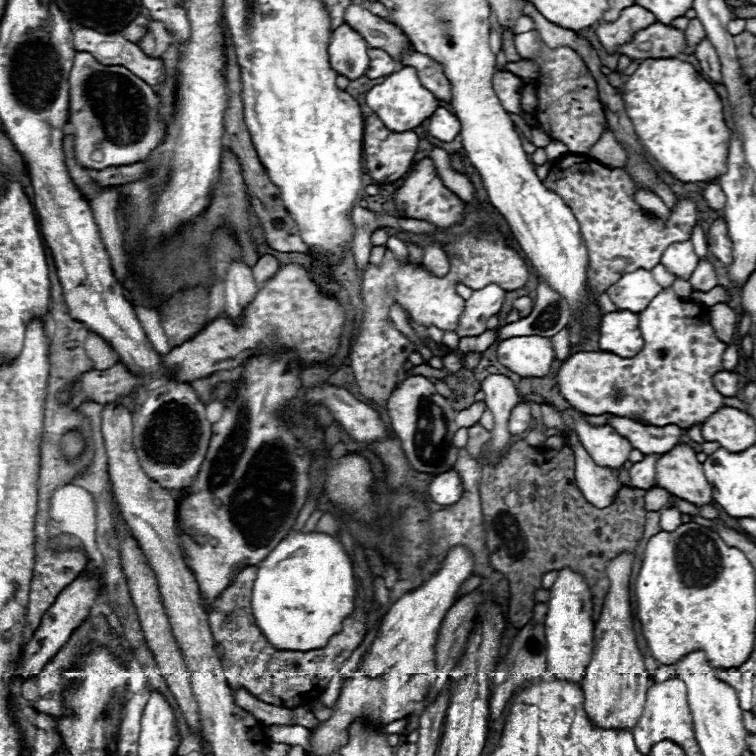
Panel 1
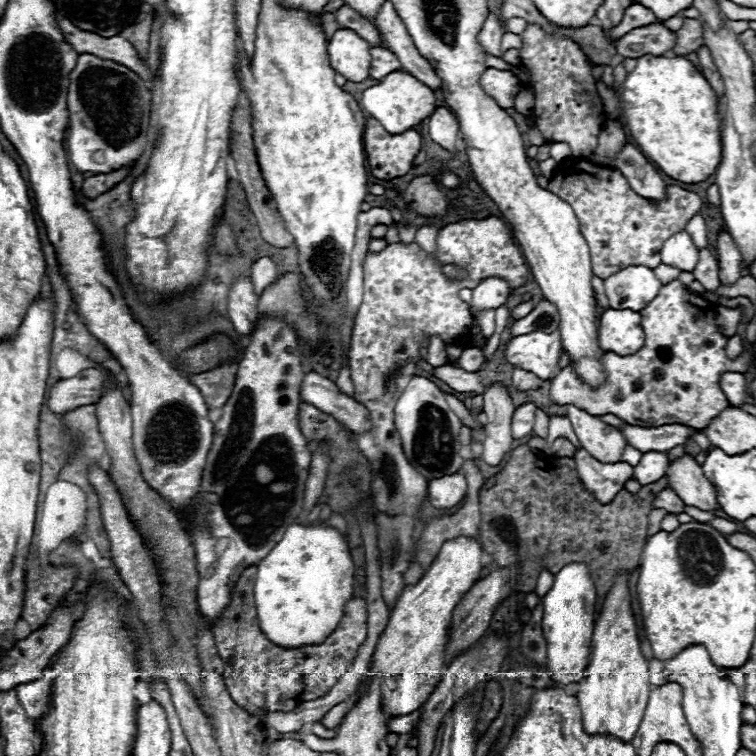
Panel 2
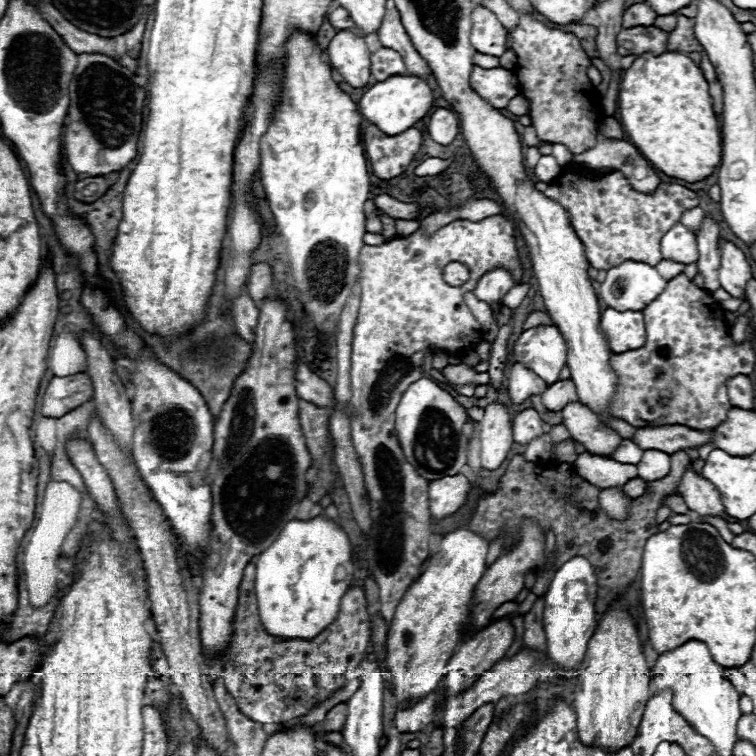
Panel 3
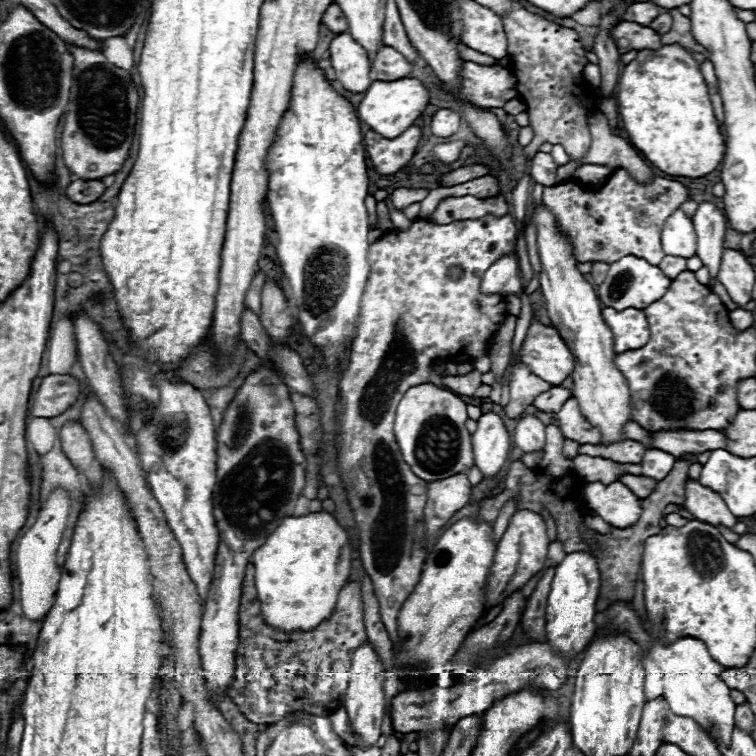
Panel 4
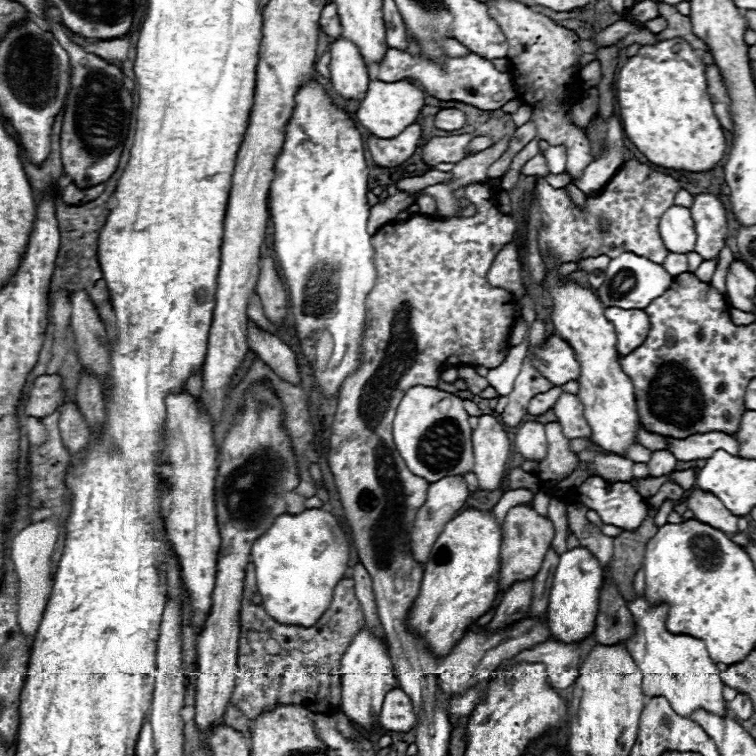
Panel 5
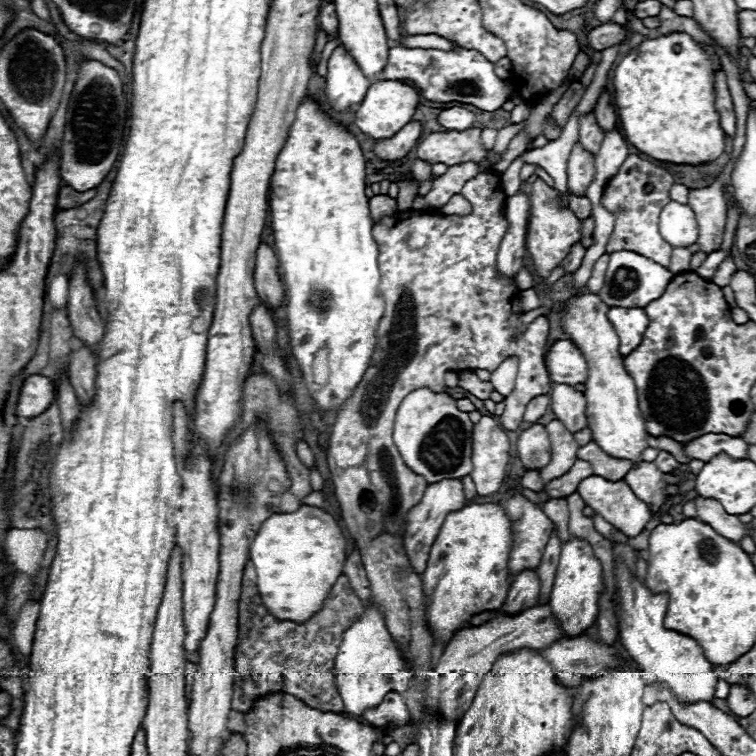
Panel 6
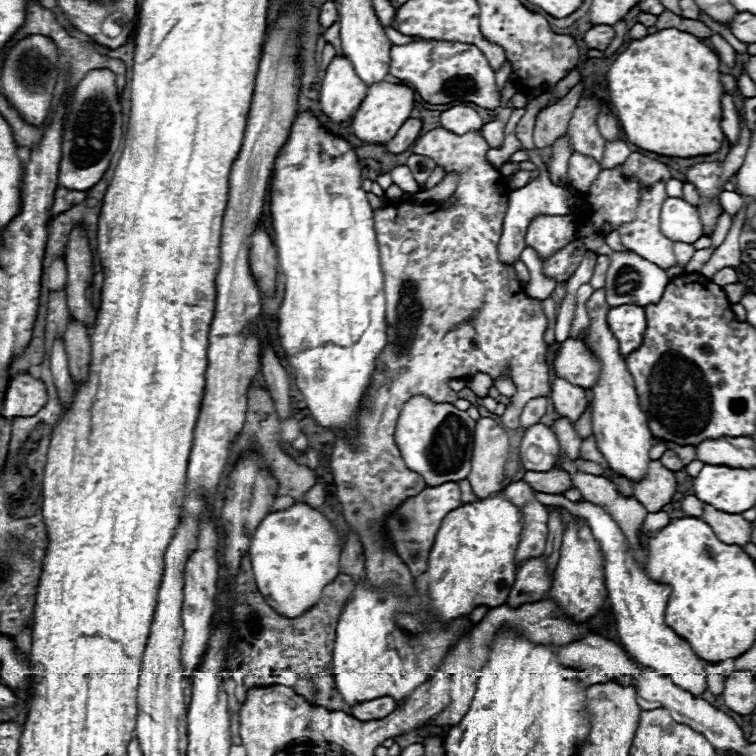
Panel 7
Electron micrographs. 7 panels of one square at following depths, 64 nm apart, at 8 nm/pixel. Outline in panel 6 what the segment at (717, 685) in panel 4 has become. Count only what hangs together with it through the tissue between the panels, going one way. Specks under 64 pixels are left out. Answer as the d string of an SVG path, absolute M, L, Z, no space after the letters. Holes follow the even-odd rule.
M618 562L614 564L614 580L616 580L616 614L620 620L620 642L626 648L632 662L638 666L642 678L650 682L666 682L668 688L680 698L688 702L710 702L714 698L716 674L712 672L712 664L704 658L702 648L674 630L664 628L664 616L668 610L668 594L654 594L650 588L630 574L628 566Z

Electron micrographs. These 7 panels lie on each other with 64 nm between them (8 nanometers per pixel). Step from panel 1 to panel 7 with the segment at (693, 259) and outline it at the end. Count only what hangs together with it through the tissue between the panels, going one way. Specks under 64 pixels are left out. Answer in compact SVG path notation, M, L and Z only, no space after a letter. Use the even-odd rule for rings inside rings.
M666 198L660 214L660 230L672 242L696 242L702 236L698 210L682 198Z

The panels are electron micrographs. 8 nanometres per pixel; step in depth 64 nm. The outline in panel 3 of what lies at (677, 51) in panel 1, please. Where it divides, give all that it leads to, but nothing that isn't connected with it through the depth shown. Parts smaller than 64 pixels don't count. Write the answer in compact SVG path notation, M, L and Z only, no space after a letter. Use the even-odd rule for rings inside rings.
M654 26L622 28L618 32L618 54L622 56L628 56L628 54L640 56L644 52L662 54L666 50L666 38L668 38L668 32Z

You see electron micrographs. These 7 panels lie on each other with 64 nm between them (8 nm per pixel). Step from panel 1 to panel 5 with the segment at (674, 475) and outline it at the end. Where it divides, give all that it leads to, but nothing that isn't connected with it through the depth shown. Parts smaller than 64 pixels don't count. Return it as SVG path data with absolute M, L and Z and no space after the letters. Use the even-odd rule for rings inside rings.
M694 488L692 494L688 496L688 508L694 512L696 520L710 524L716 530L722 530L728 536L740 532L738 530L738 516L730 514L716 496L702 492L700 488Z

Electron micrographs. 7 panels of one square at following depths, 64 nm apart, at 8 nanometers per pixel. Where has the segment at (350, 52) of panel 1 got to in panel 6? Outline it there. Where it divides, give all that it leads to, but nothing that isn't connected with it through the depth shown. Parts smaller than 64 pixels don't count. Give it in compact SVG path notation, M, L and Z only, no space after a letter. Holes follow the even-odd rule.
M338 46L330 60L328 60L328 74L326 74L326 104L340 112L360 104L366 96L370 82L356 66L354 58Z

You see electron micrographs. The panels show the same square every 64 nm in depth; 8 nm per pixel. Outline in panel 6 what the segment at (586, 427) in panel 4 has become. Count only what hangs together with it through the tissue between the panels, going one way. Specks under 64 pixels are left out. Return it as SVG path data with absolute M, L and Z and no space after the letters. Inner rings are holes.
M554 384L552 392L550 392L550 408L556 414L558 420L564 422L564 426L574 434L578 430L582 430L588 422L586 422L586 414L584 414L584 394L574 390L574 386L570 384Z

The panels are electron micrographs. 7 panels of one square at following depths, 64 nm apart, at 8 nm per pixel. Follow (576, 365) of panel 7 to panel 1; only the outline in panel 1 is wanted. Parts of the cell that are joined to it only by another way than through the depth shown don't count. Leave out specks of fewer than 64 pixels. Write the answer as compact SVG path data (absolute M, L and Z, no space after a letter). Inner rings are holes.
M514 336L498 346L498 360L520 376L542 378L554 362L552 342L546 336Z

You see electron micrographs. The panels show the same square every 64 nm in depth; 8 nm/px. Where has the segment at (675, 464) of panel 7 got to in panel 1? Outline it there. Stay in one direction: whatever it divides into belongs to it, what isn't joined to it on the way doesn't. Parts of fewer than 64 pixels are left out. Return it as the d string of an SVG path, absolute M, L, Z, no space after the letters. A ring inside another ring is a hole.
M646 454L642 462L636 462L630 468L630 480L634 484L634 488L652 488L656 484L656 464L658 464L658 456L654 454Z

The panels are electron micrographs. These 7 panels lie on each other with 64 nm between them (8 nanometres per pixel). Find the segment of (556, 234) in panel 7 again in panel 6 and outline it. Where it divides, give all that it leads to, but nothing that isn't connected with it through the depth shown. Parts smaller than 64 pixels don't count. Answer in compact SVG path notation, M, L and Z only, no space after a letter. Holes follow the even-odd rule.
M538 178L534 182L534 188L532 188L532 196L534 196L532 198L532 218L530 218L530 226L528 226L528 238L526 238L526 248L532 254L540 276L544 276L544 278L548 278L552 268L570 252L570 246L580 242L580 238L582 238L582 232L580 232L582 220L578 220L574 216L574 212L568 210L568 208L558 210L556 206L552 206L550 204L552 194L556 194L556 190L550 188L544 180Z

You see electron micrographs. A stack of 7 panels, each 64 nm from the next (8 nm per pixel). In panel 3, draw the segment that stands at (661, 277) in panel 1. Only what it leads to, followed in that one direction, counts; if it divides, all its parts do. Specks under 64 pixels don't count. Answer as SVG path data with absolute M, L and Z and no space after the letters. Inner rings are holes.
M662 260L662 262L656 266L656 270L660 272L660 276L666 278L666 280L678 276L680 272L684 272L684 268L686 268L686 266L684 266L682 262L674 262L674 260Z

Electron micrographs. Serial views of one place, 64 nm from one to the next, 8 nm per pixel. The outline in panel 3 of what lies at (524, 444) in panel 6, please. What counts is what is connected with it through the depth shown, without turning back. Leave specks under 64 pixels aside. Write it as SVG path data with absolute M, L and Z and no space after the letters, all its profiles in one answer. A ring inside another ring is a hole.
M522 410L512 424L514 430L514 442L516 444L530 444L536 436L542 436L542 418L536 410Z

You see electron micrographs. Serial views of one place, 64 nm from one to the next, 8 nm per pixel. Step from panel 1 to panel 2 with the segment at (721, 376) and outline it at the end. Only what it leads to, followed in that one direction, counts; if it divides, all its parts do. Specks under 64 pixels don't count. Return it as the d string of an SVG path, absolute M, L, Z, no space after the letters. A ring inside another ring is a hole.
M726 372L720 378L720 386L732 406L742 406L748 402L748 384L744 374L740 372Z

